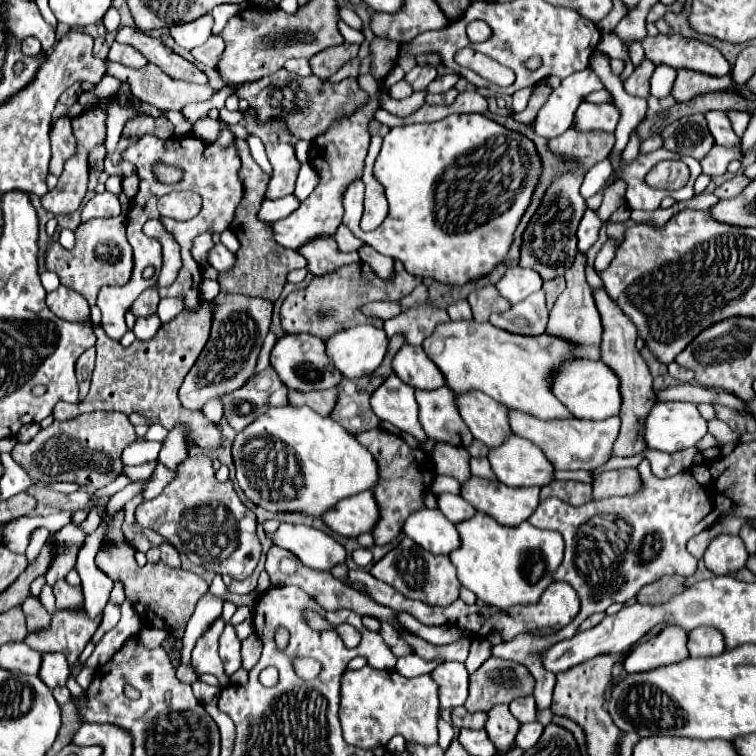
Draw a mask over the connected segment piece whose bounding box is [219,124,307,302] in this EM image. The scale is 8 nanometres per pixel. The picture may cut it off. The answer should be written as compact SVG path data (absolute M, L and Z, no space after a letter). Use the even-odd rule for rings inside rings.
M241 124L228 125L228 127L237 137L235 148L243 162L241 180L245 180L245 200L241 200L241 204L237 208L237 216L233 218L233 224L231 224L231 230L235 232L237 240L241 242L241 248L237 250L237 264L233 270L219 274L219 284L221 284L221 290L225 290L225 292L241 292L241 294L249 294L249 296L257 296L257 298L275 302L287 282L287 274L295 268L305 268L307 260L297 250L289 250L289 248L283 248L281 244L277 244L277 240L273 236L273 224L259 220L257 214L259 214L261 202L265 200L269 178L265 172L259 170L257 162L249 154L247 142L245 142L245 134L247 134L245 127Z

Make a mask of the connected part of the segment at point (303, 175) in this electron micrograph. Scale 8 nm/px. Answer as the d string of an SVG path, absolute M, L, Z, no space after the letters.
M305 162L299 170L299 178L297 178L297 188L295 188L295 194L299 200L305 200L321 182L321 174L309 164Z

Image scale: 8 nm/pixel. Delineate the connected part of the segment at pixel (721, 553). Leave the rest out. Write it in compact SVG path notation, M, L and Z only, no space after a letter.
M721 534L709 544L703 560L705 560L705 566L715 576L731 576L745 568L747 558L749 558L749 554L745 550L741 536Z

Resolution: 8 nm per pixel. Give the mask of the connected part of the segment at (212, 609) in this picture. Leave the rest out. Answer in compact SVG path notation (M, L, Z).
M205 594L199 602L197 608L191 616L191 620L187 622L186 630L183 636L183 648L181 651L181 662L188 664L188 650L192 650L196 641L200 636L205 634L211 624L221 616L221 600L217 600L215 596Z

